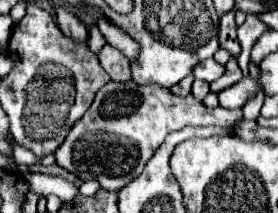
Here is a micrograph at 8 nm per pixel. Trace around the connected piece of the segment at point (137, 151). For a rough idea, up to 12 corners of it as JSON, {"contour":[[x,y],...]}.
{"contour":[[105,84],[57,164],[119,192],[165,136],[235,126],[161,86]]}

